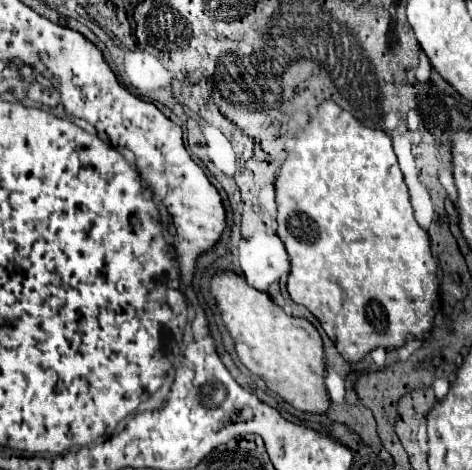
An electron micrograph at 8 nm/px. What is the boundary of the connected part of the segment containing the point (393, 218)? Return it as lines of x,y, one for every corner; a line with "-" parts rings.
324,101
318,107
318,115
310,119
310,123
304,127
304,133
300,133
294,141
294,147
290,149
280,175
276,179
276,203
278,203
278,237
282,239
288,255
290,255
290,277
288,277
288,293
294,303
304,305
322,325
322,329
328,333
328,337
334,335
336,349
346,361
360,361
364,359
372,349
382,347
382,349
400,349
406,343
408,335
414,335
416,339
424,339
432,327
434,327
434,317
436,309
434,305
440,301
440,281
438,281
438,263
430,251
430,239
428,233
418,225
412,213
410,205
410,195
408,187
404,183
402,171
398,167
396,155
392,151
392,139
380,131
380,129
370,129
362,125
358,119
354,119
348,111
338,107
334,101

